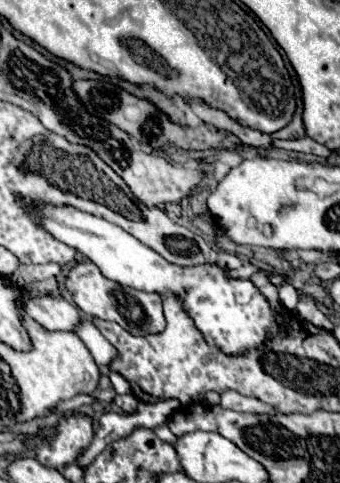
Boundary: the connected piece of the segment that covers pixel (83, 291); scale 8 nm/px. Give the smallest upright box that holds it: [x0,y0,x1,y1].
[65,262,165,336]

